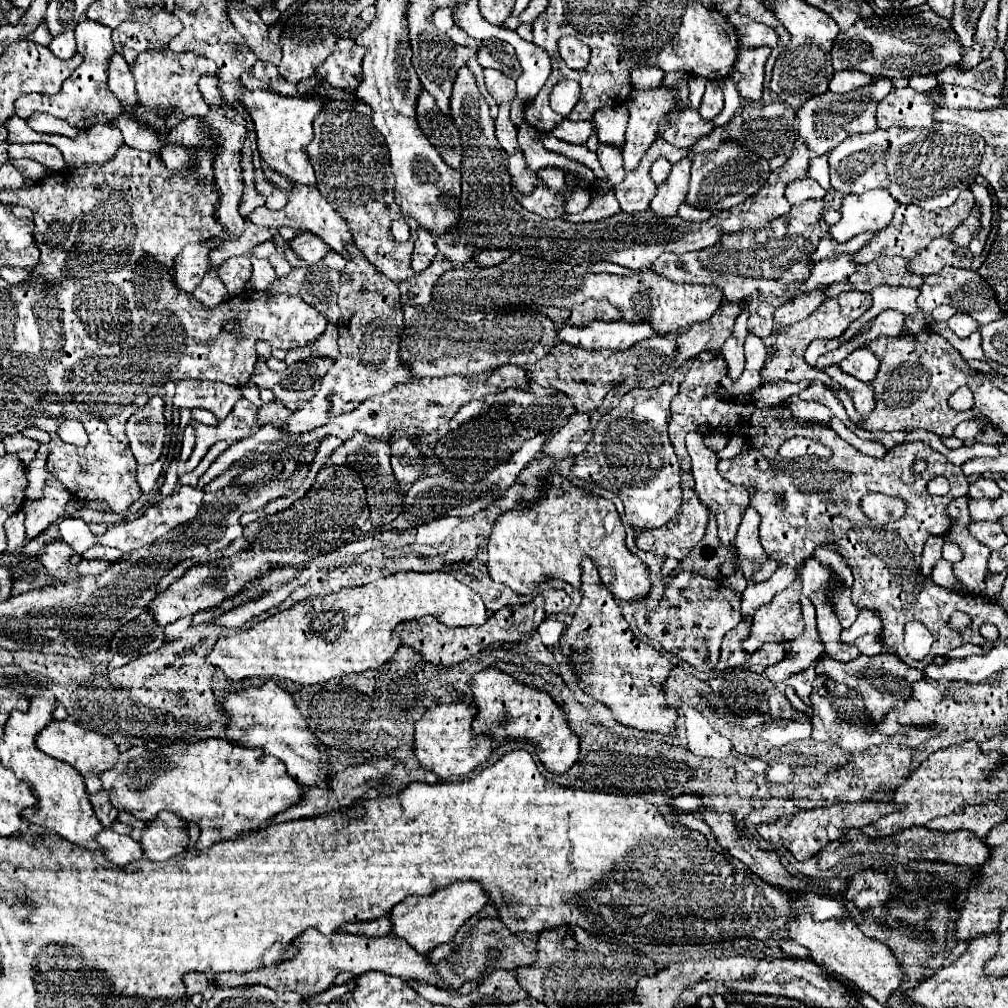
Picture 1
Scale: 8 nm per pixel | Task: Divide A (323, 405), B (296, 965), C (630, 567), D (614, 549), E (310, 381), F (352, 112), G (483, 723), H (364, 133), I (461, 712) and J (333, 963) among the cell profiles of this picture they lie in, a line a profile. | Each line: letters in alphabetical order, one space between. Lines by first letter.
A
B J
C D
E
F H
G
I

